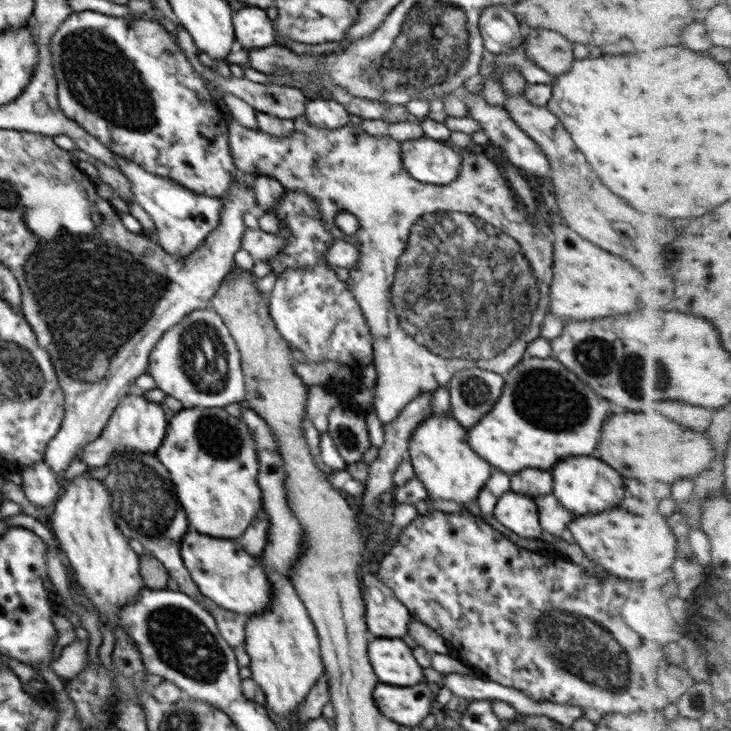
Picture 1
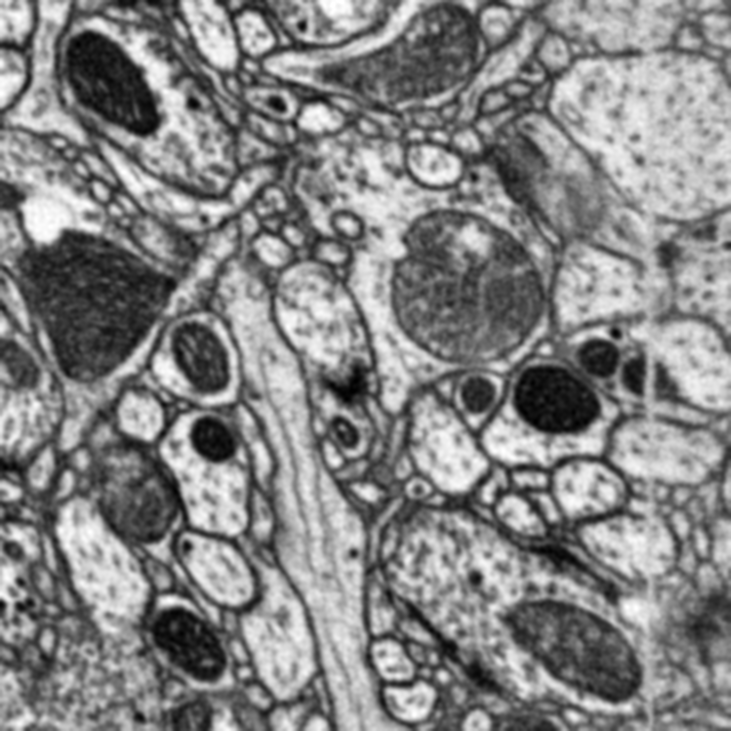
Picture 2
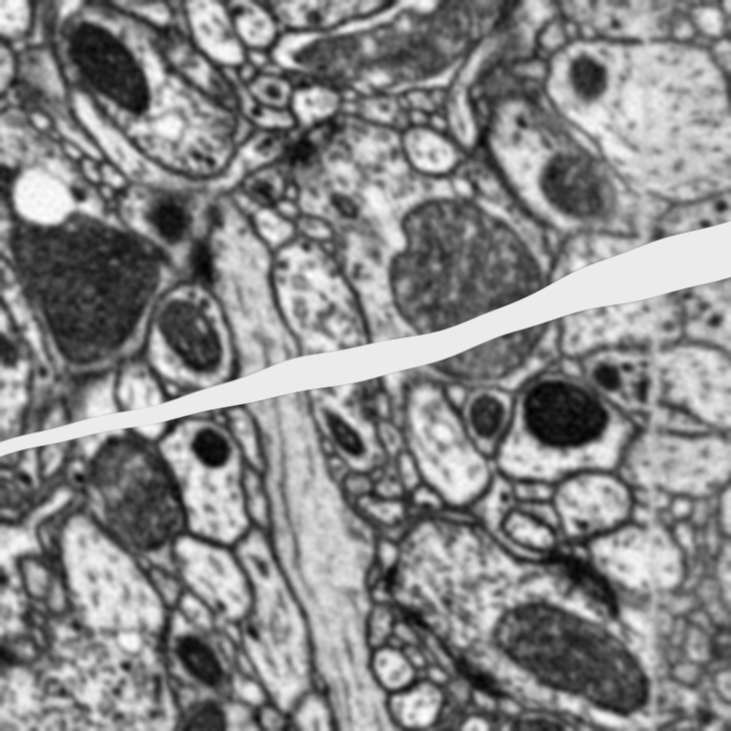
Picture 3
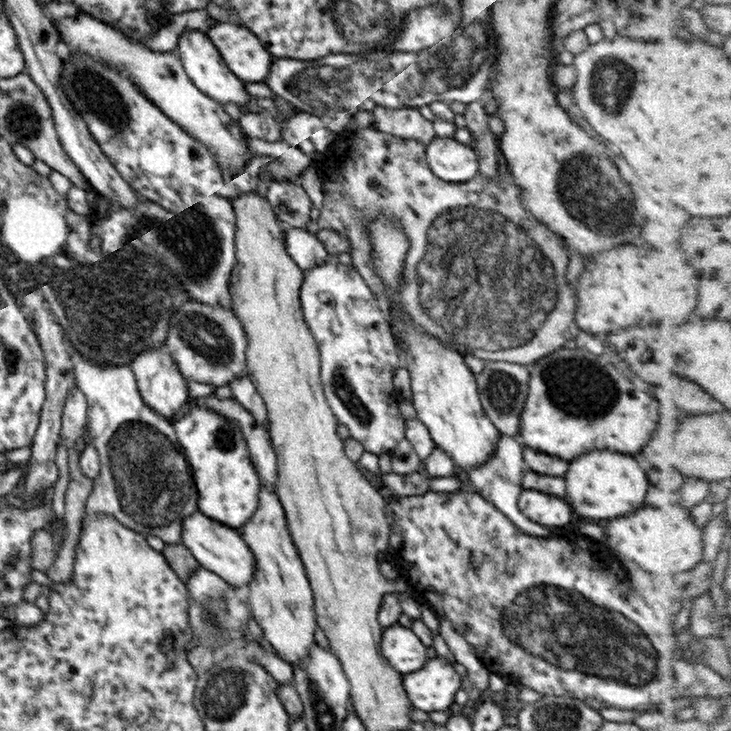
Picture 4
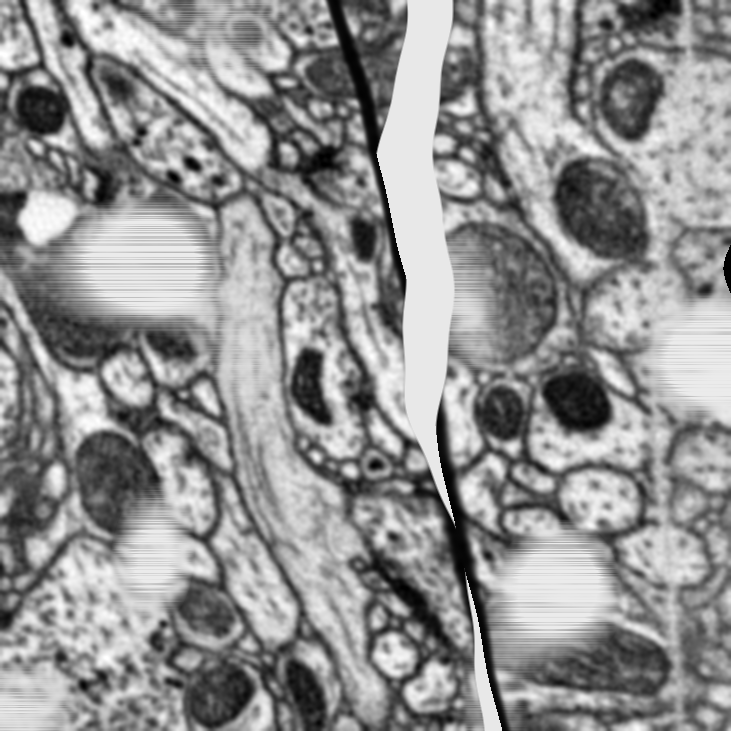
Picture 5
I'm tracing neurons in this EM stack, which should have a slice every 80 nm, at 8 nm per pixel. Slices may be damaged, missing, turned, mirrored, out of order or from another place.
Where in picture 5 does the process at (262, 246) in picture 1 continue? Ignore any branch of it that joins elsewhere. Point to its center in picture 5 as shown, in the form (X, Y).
(292, 264)

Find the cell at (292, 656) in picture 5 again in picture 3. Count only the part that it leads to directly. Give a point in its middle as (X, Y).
(315, 720)

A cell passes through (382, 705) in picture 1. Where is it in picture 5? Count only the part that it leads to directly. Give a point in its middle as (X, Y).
(430, 692)

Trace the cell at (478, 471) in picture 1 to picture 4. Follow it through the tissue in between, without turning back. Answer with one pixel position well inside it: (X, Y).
(444, 389)

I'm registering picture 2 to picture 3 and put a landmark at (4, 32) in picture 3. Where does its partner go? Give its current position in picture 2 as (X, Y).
(9, 51)

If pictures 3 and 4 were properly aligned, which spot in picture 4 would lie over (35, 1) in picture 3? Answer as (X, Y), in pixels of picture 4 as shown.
(24, 31)

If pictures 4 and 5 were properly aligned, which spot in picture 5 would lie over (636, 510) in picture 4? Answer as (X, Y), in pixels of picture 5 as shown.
(632, 523)

